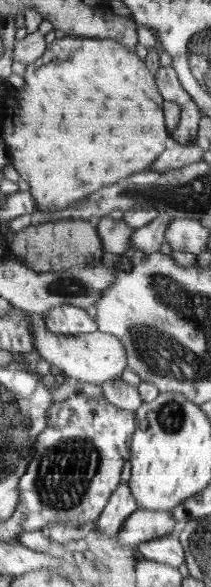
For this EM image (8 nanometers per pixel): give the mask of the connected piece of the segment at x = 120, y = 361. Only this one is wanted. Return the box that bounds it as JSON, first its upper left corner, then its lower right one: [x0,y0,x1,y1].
[34,316,129,387]

